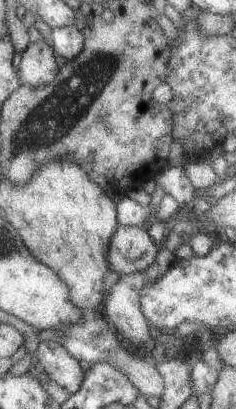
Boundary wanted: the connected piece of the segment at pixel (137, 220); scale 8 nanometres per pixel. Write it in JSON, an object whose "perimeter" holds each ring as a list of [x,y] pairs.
{"perimeter":[[[156,186],[150,195],[151,200],[149,204],[146,206],[140,206],[128,198],[128,196],[124,195],[115,203],[118,225],[141,227],[145,219],[156,212],[160,198],[164,193],[165,191],[160,186]]]}

